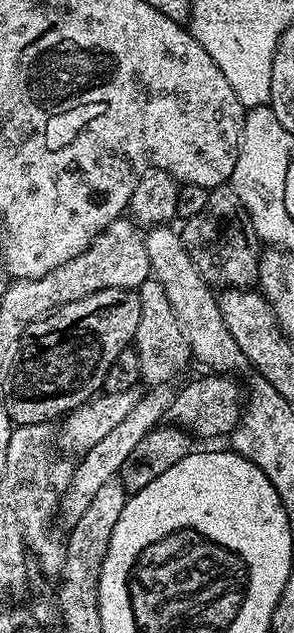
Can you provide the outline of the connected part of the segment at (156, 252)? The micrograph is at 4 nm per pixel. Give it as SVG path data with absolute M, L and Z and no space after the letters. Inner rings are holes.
M159 225L145 233L145 242L152 276L159 283L163 283L163 291L167 291L167 299L171 299L171 307L189 336L192 356L196 360L198 357L206 365L206 370L226 375L232 374L232 369L246 367L245 353L227 327L218 294L201 274L199 267L195 267L182 234L178 230L176 233L169 225Z

